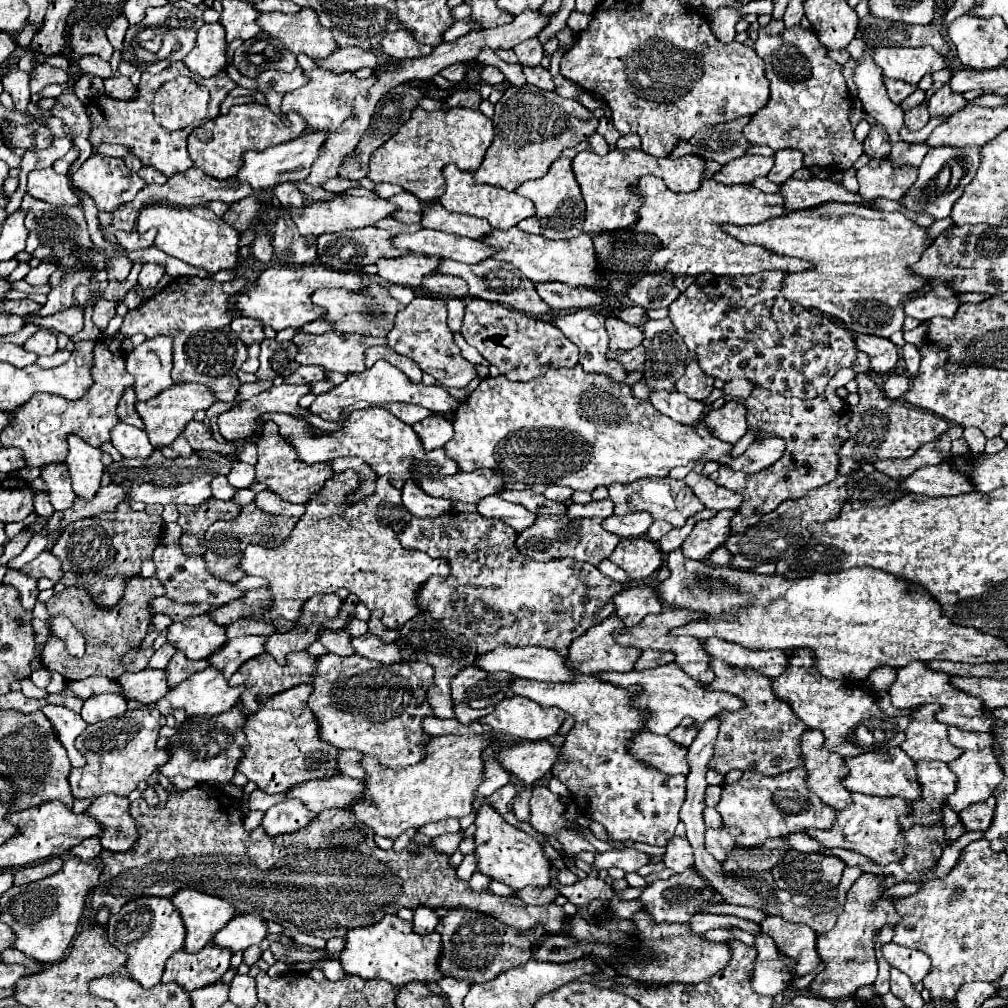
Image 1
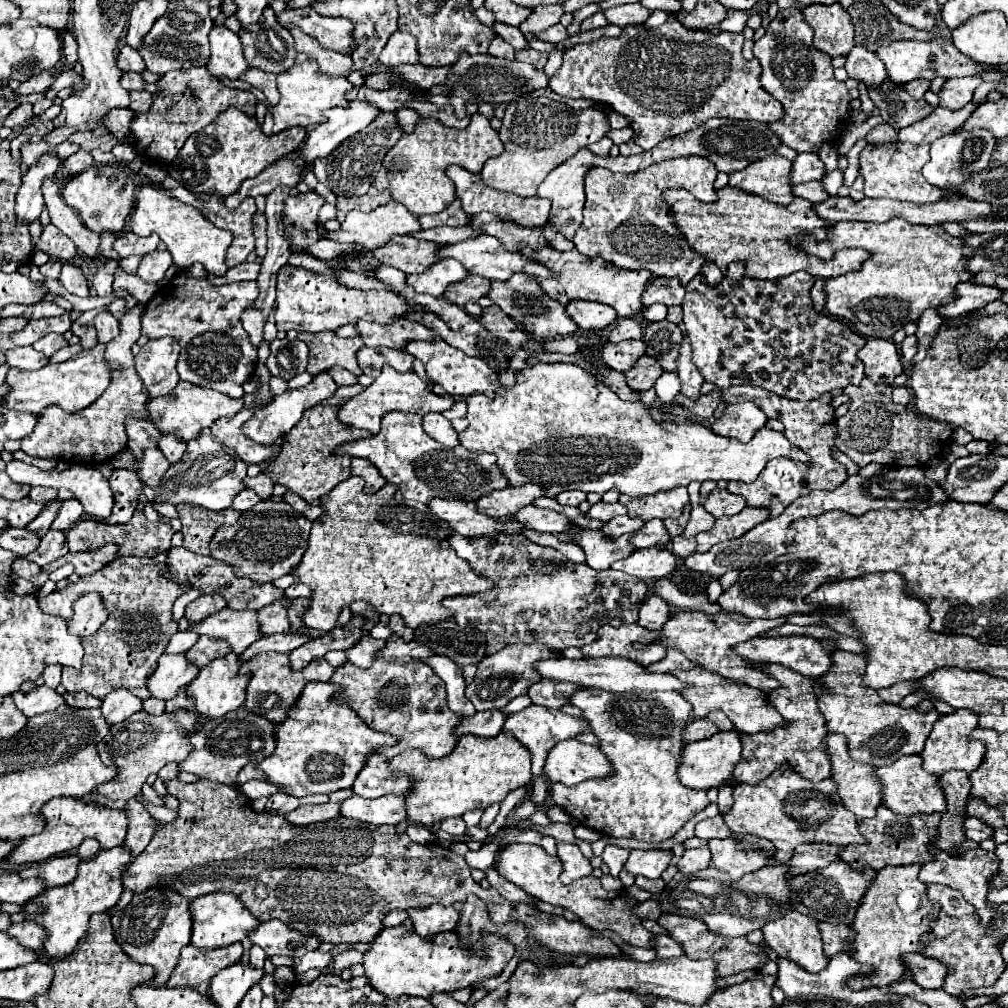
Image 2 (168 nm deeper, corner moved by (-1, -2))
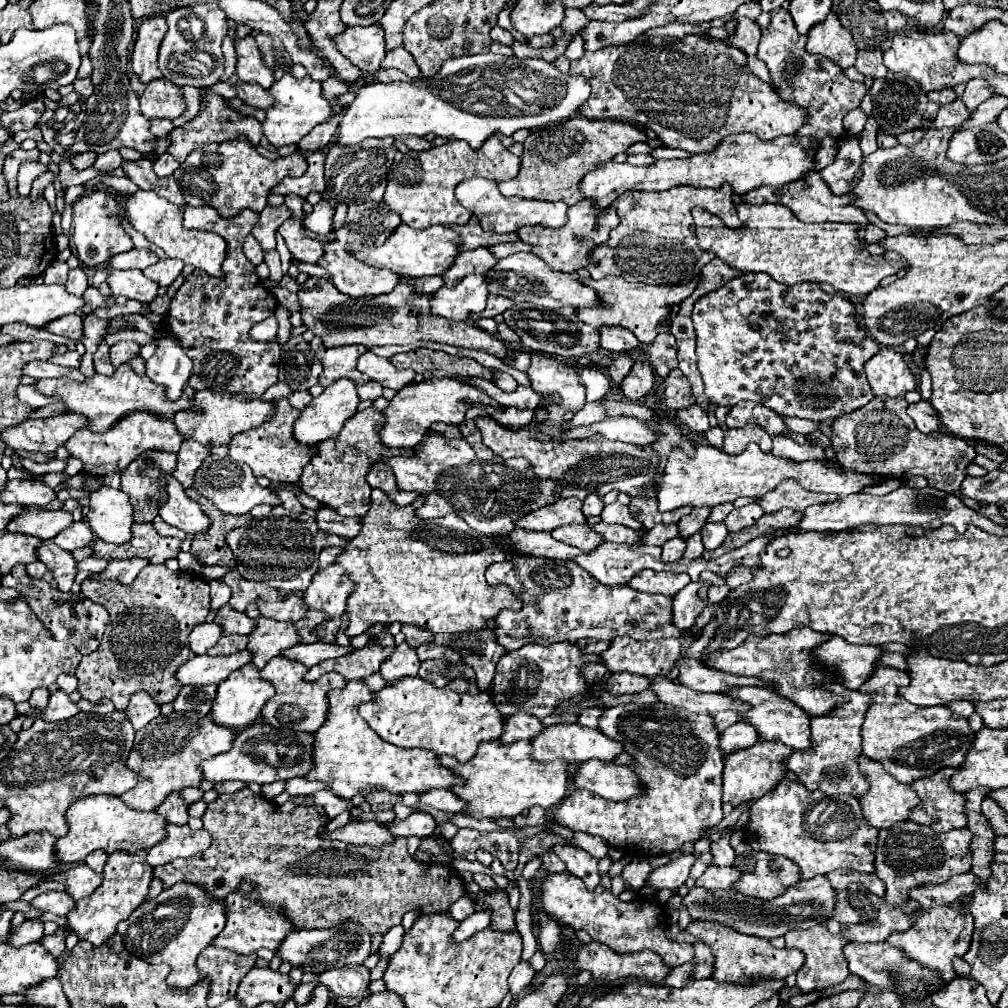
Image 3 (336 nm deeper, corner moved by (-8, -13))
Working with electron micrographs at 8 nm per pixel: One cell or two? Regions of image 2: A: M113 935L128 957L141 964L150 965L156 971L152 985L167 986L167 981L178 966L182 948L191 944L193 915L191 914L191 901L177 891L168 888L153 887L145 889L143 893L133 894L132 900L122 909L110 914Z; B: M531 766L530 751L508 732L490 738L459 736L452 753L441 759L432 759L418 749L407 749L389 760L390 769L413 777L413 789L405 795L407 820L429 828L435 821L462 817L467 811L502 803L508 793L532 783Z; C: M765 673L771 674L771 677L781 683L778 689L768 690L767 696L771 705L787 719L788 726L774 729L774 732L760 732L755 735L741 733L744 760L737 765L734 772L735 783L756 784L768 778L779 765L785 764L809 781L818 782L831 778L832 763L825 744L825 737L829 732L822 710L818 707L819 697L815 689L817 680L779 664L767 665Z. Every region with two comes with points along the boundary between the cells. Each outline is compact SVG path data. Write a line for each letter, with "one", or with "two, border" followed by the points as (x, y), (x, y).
A: one
B: one
C: one

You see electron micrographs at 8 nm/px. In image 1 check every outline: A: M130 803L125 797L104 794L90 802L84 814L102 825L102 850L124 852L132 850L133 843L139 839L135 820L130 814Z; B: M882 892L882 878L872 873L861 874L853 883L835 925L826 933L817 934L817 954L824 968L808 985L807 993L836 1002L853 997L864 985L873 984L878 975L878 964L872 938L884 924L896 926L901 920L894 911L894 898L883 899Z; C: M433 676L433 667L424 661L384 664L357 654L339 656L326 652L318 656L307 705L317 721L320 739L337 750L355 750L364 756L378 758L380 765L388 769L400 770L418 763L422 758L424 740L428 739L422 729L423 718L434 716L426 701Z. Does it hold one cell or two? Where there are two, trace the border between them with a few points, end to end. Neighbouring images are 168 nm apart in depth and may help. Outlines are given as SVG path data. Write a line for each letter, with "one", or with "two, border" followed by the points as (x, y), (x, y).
A: one
B: one
C: one

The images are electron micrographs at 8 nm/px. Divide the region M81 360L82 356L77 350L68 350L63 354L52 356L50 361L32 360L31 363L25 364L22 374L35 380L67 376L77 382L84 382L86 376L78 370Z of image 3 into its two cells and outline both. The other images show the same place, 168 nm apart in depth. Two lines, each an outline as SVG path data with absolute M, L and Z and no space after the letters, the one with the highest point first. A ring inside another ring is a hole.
M68 350L68 352L64 352L63 354L57 354L52 356L52 364L58 364L58 366L66 366L69 368L78 368L80 362L82 360L82 356L79 355L77 350Z
M32 360L31 363L25 364L22 371L25 376L31 376L35 380L42 378L61 378L62 376L72 378L77 382L84 382L86 376L81 373L78 368L69 368L66 366L58 366L58 364L52 364L52 361Z

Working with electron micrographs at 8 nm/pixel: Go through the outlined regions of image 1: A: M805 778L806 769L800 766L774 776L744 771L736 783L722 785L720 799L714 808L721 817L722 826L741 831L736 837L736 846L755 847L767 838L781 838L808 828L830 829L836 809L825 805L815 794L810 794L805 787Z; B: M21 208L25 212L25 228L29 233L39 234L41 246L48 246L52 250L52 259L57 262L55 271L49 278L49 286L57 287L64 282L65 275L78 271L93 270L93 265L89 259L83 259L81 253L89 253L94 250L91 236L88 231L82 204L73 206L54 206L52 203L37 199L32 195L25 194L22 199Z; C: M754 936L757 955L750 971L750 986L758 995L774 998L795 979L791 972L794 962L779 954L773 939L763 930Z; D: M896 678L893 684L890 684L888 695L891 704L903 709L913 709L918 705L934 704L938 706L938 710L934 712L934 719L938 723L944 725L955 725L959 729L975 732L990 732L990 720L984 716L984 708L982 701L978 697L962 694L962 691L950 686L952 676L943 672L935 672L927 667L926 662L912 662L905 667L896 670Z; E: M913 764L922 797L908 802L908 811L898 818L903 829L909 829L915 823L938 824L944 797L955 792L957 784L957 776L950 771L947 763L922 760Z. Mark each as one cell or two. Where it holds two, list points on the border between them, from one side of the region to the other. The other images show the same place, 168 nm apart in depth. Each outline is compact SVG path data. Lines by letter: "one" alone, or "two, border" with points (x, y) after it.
A: one
B: one
C: one
D: one
E: one

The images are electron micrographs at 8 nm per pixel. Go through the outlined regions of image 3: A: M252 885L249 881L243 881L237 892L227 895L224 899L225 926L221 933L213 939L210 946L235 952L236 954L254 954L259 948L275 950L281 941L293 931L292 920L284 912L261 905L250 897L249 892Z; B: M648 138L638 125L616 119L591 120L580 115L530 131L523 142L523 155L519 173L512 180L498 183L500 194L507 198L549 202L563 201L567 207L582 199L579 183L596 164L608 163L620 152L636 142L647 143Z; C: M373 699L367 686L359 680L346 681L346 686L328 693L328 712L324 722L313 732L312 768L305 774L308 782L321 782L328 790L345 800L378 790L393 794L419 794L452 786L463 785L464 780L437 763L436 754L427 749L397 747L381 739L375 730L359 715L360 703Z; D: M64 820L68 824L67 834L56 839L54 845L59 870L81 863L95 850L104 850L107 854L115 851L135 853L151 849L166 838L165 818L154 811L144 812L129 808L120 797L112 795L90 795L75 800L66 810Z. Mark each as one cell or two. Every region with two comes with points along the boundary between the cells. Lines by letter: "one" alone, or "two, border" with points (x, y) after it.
A: one
B: one
C: one
D: one

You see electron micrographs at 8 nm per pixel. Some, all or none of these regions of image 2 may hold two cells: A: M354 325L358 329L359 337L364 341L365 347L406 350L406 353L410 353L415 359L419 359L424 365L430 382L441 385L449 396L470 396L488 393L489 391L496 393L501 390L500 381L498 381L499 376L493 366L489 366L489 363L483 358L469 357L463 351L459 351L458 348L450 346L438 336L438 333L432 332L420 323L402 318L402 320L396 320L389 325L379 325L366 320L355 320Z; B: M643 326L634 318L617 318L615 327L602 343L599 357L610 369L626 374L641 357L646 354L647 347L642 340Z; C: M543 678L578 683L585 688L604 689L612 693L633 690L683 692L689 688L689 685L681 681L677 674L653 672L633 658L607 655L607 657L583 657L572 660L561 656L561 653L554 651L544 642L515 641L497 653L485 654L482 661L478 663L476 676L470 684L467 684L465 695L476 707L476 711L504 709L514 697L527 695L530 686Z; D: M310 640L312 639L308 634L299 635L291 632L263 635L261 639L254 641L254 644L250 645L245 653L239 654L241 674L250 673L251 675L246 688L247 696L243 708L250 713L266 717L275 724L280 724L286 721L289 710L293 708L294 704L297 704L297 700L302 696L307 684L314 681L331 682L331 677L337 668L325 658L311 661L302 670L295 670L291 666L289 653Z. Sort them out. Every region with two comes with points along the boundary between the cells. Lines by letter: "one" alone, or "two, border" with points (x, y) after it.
A: two, border (434, 332), (434, 339), (432, 341), (412, 340), (405, 349)
B: two, border (607, 338), (611, 343), (619, 343), (627, 339), (640, 340)
C: two, border (560, 656), (541, 660), (536, 665), (536, 670), (542, 678)
D: two, border (288, 654), (267, 650), (241, 662)

